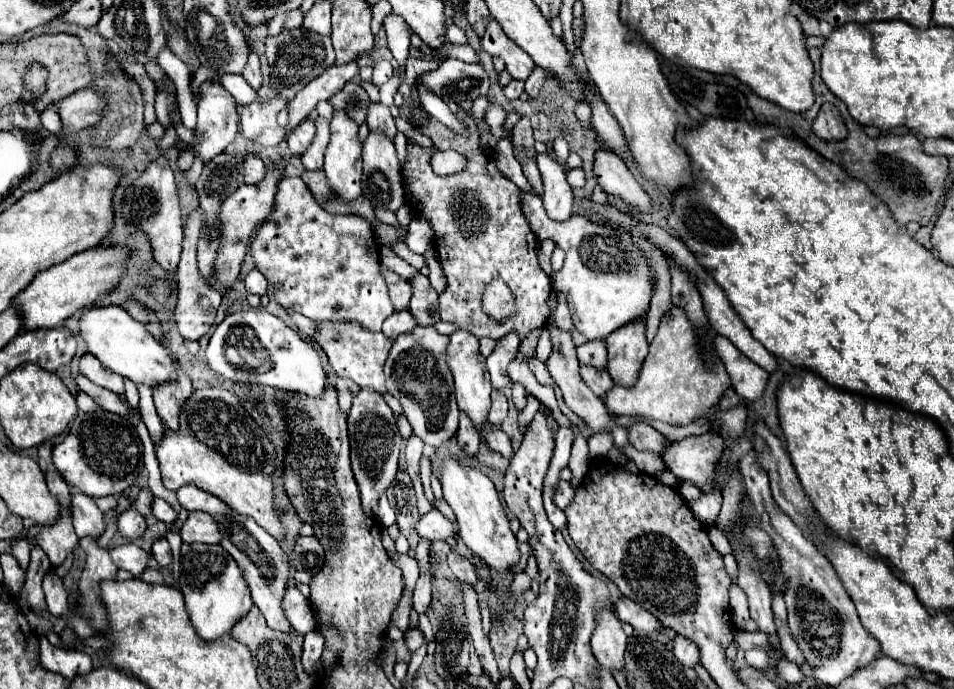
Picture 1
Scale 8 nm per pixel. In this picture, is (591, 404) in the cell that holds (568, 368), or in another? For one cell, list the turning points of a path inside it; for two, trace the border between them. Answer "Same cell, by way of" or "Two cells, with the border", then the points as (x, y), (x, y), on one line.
Same cell, by way of (574, 392)

